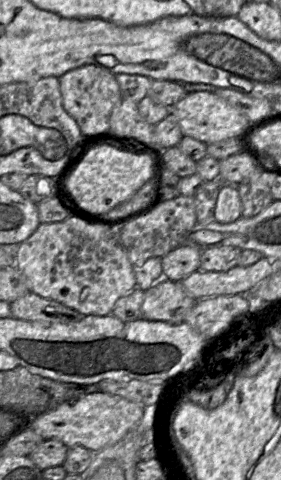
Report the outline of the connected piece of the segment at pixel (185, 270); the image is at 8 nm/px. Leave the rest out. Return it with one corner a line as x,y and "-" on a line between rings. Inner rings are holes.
181,245
162,258
163,278
181,282
200,270
202,249
197,245

